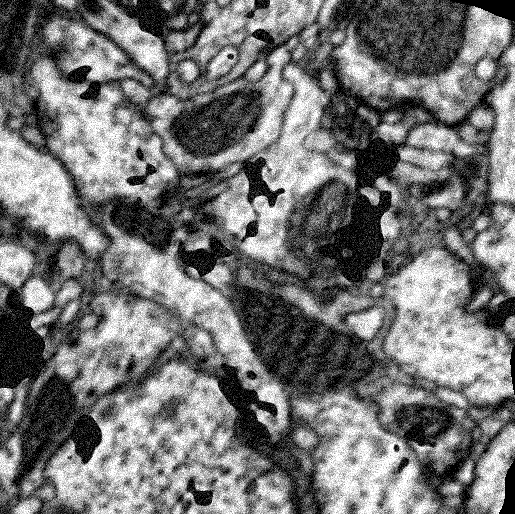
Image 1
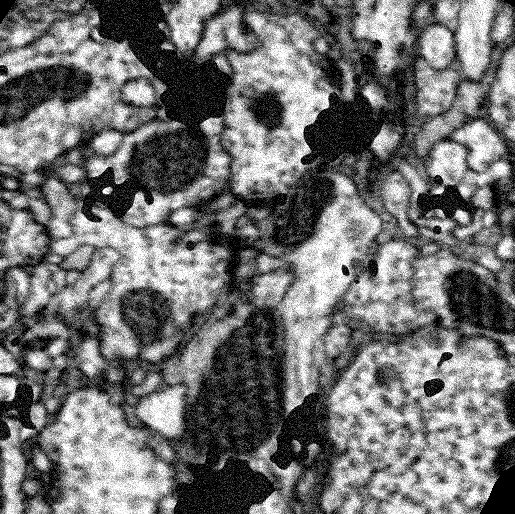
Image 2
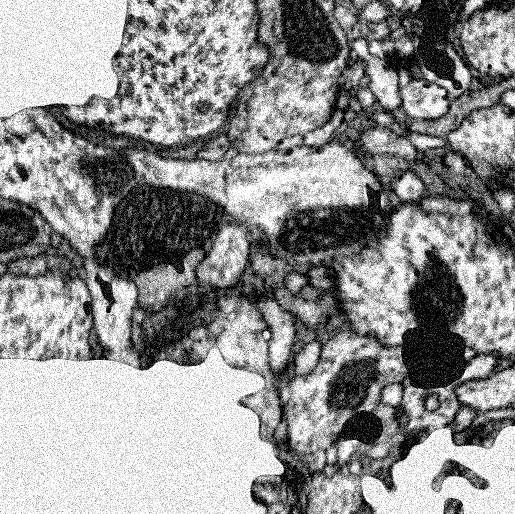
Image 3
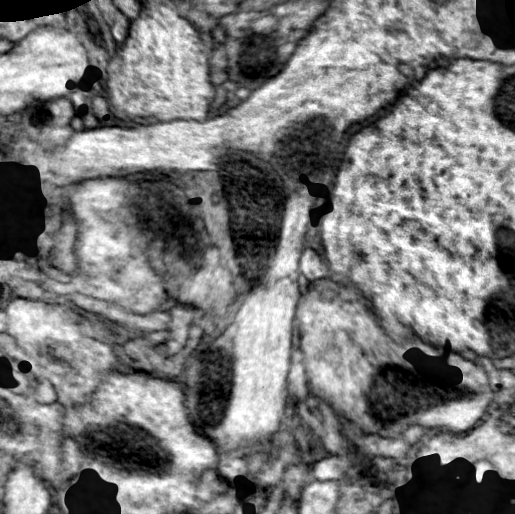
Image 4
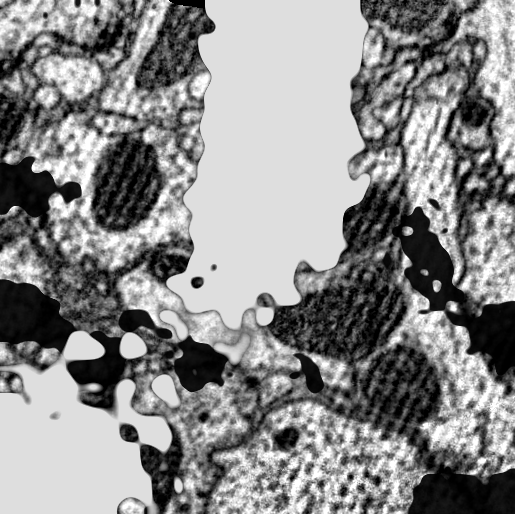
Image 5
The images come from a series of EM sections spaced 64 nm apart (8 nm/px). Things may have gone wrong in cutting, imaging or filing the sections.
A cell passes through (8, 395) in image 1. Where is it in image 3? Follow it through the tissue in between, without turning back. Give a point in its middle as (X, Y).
(374, 12)

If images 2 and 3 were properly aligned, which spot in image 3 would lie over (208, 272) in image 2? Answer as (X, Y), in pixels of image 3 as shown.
(244, 306)

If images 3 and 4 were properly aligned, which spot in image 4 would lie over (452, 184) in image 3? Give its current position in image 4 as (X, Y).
(224, 502)

